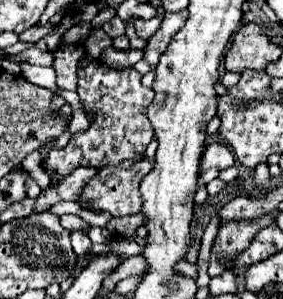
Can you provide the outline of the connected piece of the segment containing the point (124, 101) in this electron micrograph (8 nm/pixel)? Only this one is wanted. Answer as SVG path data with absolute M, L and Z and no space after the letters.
M90 61L90 65L78 71L78 89L84 111L96 111L96 119L82 135L74 135L64 149L54 149L42 163L48 175L54 175L58 183L76 167L104 167L118 165L126 159L138 161L144 157L144 149L154 139L154 129L148 121L146 107L154 99L154 91L140 83L142 75L136 69L116 71L102 61Z

